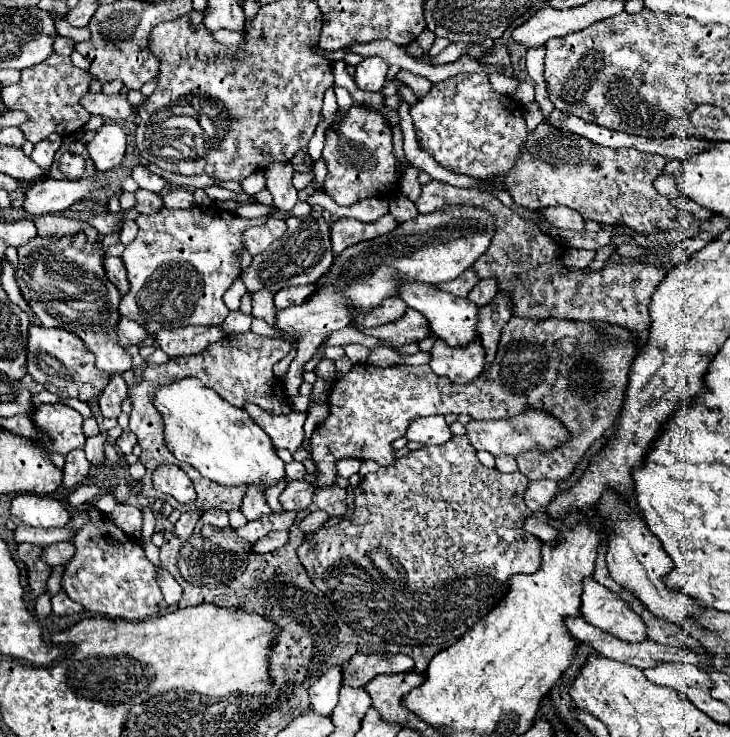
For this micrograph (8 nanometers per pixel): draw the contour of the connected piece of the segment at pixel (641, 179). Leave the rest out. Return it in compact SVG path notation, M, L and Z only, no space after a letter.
M542 122L528 134L526 152L522 152L518 168L506 174L506 186L514 202L530 210L564 204L588 220L604 224L622 222L642 234L688 228L694 216L674 208L668 198L658 194L652 186L664 166L666 158L658 154L646 154L634 148L598 146L582 136L562 132Z

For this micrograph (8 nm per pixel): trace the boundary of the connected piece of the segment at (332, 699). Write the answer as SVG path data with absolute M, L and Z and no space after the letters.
M334 666L334 668L326 670L320 676L320 680L316 680L308 690L310 708L314 712L318 712L320 716L330 716L338 702L340 686L342 686L342 668Z

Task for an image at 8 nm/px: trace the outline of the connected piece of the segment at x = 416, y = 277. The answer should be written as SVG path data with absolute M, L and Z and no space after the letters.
M454 206L442 208L432 214L420 214L414 220L398 224L392 232L374 240L348 246L334 258L330 270L320 278L316 292L304 304L276 312L276 326L288 334L294 334L298 342L298 356L292 360L284 378L284 390L288 398L298 396L302 384L302 364L306 364L316 348L334 330L346 328L358 316L378 308L382 300L396 298L402 282L424 282L430 286L458 278L470 268L482 252L486 252L494 224L492 216L482 208Z

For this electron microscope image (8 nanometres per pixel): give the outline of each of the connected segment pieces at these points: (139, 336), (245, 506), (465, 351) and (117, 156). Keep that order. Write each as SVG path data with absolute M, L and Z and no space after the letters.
M120 316L118 324L116 324L116 338L118 338L120 346L130 346L130 344L140 344L142 340L146 340L148 332L134 320Z
M248 488L246 490L246 496L242 500L240 510L246 516L246 520L258 520L260 516L272 514L272 508L266 504L266 498L262 496L262 492L258 492L258 488Z
M436 340L432 348L430 368L438 376L446 376L452 384L468 384L480 376L484 364L484 350L480 342L466 348L450 348L446 342Z
M104 124L104 126L96 132L94 140L88 142L88 152L90 152L94 164L96 164L96 168L98 168L100 172L106 172L106 170L110 170L110 168L116 168L116 166L122 162L124 152L126 152L126 134L122 132L122 128L120 128L118 124Z

